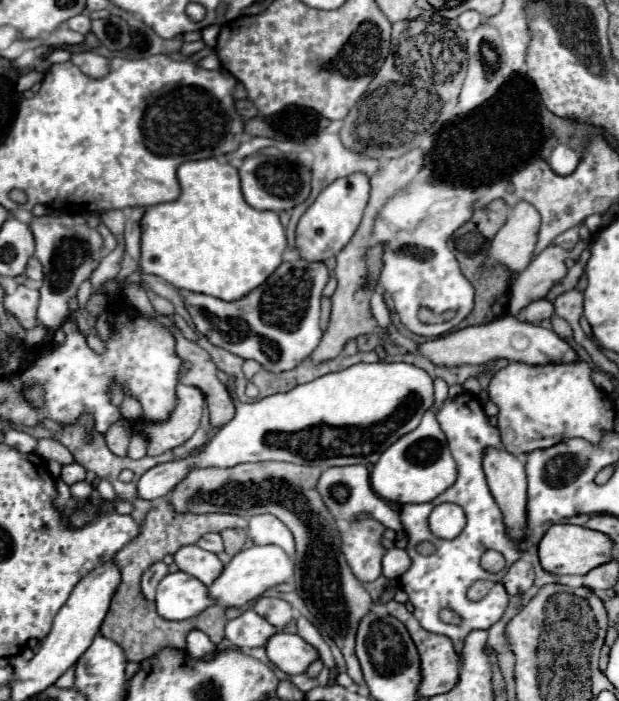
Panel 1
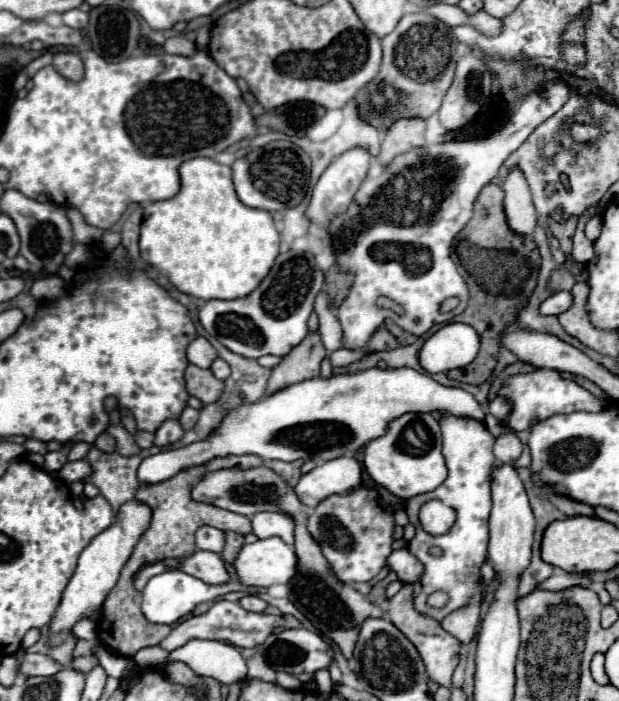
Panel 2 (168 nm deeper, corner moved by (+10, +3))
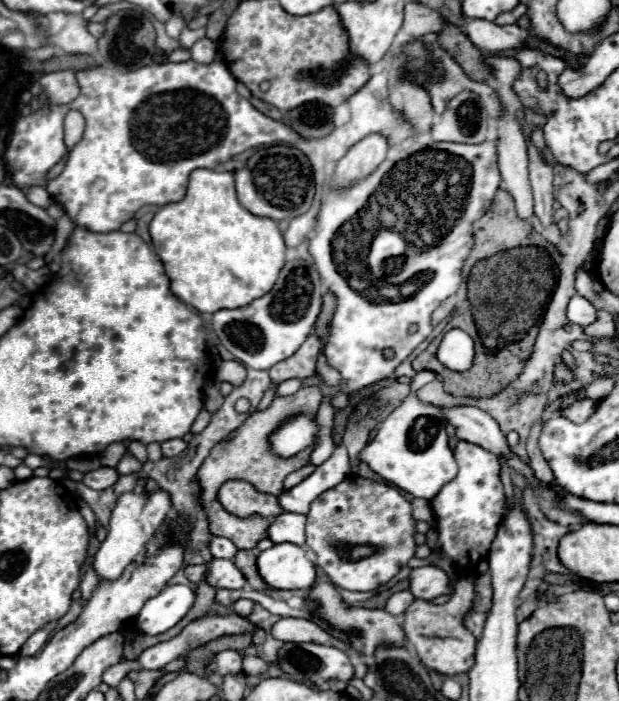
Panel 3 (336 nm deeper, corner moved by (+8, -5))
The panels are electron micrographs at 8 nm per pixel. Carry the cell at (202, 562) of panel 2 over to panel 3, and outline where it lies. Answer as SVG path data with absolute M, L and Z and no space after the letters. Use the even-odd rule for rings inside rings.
M210 560L206 574L204 574L206 582L210 586L218 588L244 588L246 580L242 578L240 570L234 566L232 560Z

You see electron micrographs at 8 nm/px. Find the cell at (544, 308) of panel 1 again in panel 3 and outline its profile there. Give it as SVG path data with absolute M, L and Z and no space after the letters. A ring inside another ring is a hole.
M572 296L566 308L566 316L570 322L578 324L578 326L588 326L590 322L594 322L596 318L596 310L594 306L590 306L590 302L586 302L586 298L582 296Z

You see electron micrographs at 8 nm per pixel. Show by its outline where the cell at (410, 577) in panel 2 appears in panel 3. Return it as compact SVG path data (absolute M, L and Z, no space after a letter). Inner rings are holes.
M438 566L412 568L408 590L410 590L416 598L422 598L422 600L438 598L438 596L450 592L448 576L446 576L446 572L444 572L442 568L438 568Z

